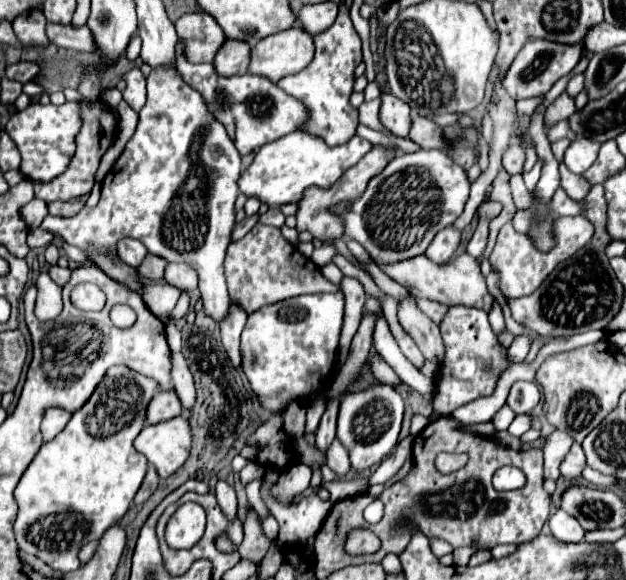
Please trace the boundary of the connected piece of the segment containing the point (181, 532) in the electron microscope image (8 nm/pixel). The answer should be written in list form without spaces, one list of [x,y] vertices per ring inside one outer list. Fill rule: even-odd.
[[[196,502],[182,504],[166,526],[166,542],[170,548],[192,548],[204,534],[206,512]]]

